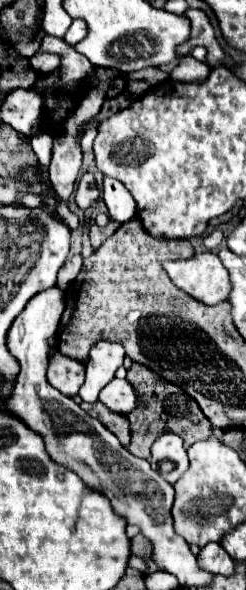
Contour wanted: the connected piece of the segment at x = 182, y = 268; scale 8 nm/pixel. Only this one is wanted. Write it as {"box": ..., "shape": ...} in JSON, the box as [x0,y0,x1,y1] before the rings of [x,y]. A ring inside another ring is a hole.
{"box":[163,252,229,306],"shape":[[[215,252],[195,254],[189,260],[165,262],[163,268],[175,286],[203,304],[215,306],[229,300],[229,272]]]}

